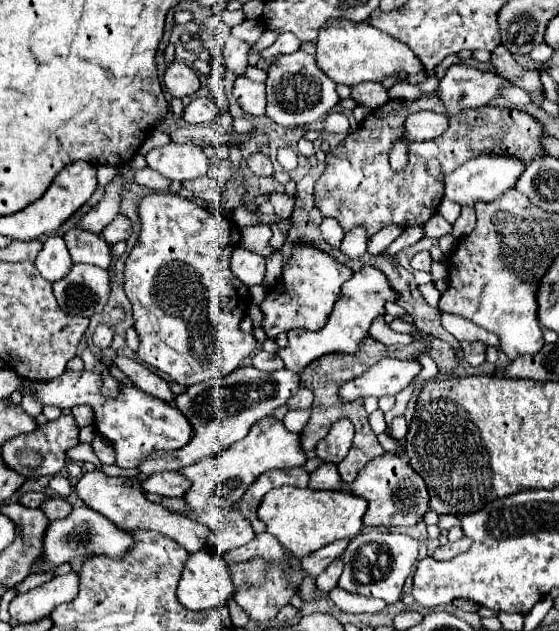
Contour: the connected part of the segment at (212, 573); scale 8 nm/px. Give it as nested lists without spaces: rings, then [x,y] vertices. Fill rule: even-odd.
[[[199,550],[189,556],[183,568],[183,576],[177,586],[177,598],[179,602],[189,610],[209,610],[215,606],[227,604],[227,600],[233,596],[233,584],[229,576],[229,568],[221,554],[217,550]]]

